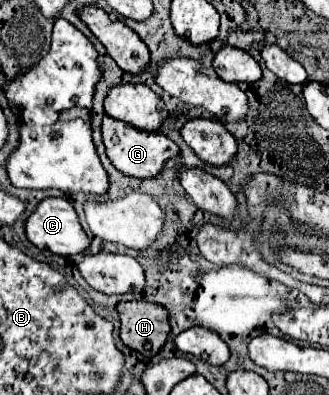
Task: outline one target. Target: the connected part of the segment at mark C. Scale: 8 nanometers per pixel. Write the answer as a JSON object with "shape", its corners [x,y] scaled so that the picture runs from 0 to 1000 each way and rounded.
{"shape":[[[146,499],[116,514],[116,524],[79,554],[79,600],[116,630],[146,630],[176,646],[231,646],[267,630],[274,620],[274,605],[261,600],[225,524],[201,504],[182,504],[182,499]]]}

